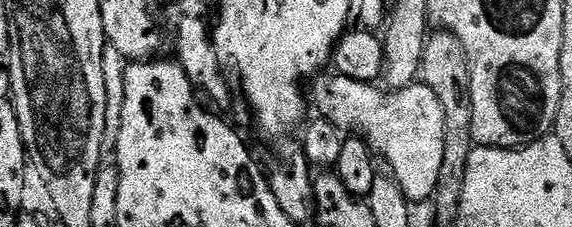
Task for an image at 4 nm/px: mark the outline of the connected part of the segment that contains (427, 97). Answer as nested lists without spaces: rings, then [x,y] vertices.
[[[315,76],[308,85],[308,101],[318,108],[317,116],[332,122],[343,134],[361,137],[377,156],[379,153],[407,201],[431,200],[438,192],[440,167],[444,163],[444,113],[435,93],[421,83],[387,91],[374,83],[326,76]]]

